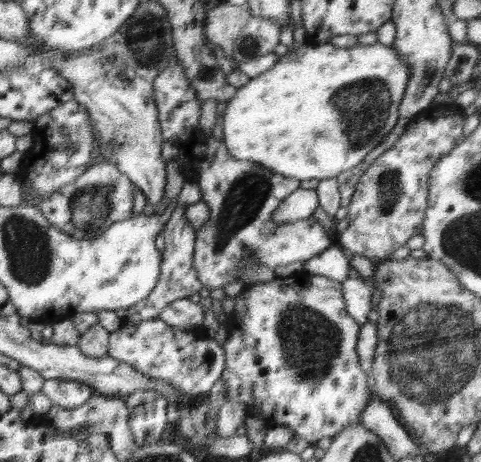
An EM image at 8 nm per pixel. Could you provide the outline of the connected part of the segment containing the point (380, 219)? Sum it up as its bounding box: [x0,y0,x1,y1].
[335,104,465,261]

